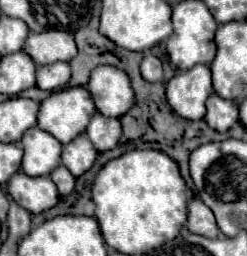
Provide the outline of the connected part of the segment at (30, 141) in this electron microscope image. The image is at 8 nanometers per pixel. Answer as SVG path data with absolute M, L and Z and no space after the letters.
M37 126L27 130L21 140L23 172L27 176L47 176L61 164L61 142Z

